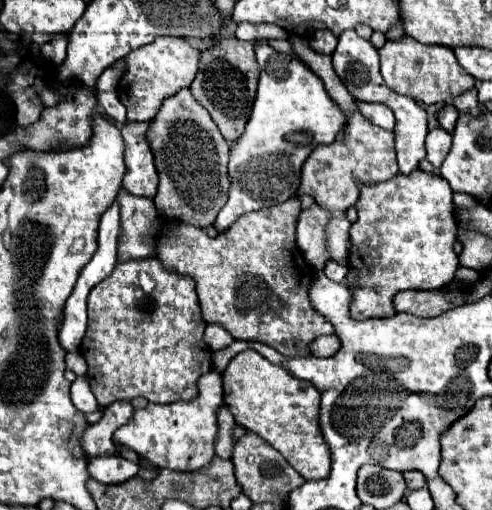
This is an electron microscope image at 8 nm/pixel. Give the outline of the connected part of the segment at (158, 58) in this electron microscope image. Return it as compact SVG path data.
M171 36L157 38L153 44L133 50L125 58L127 70L119 80L119 88L117 88L119 100L127 108L127 120L135 120L135 122L153 120L153 116L159 112L167 96L173 96L181 88L191 86L199 70L199 58L201 58L201 50L193 48L185 38L171 38Z

